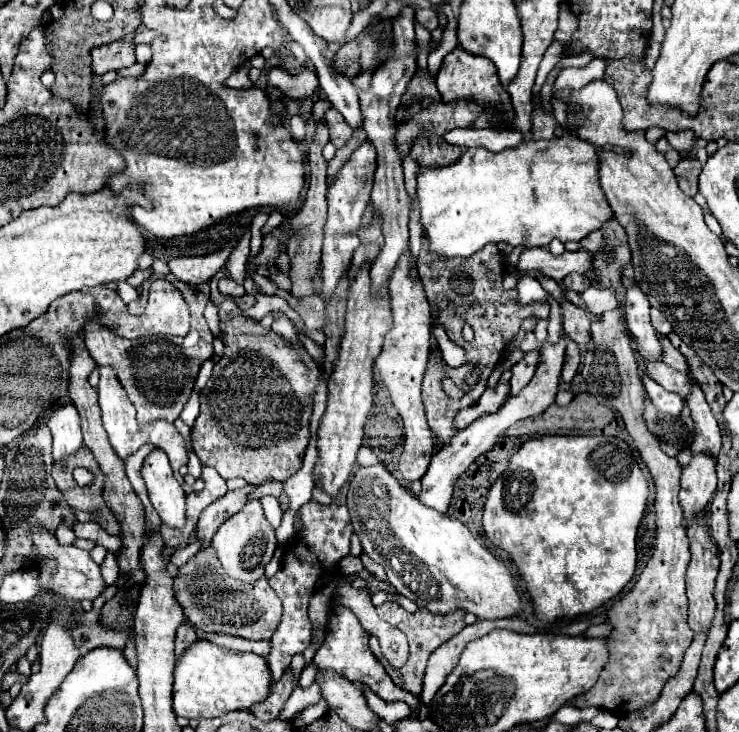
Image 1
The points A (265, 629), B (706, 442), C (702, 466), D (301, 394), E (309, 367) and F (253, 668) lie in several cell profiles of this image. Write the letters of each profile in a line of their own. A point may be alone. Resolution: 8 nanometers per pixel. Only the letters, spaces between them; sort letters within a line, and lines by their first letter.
A
B
C
D E
F

